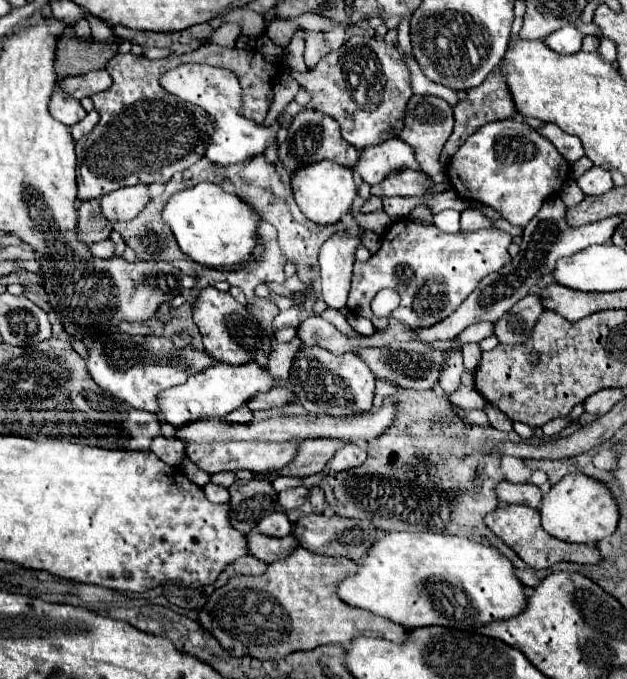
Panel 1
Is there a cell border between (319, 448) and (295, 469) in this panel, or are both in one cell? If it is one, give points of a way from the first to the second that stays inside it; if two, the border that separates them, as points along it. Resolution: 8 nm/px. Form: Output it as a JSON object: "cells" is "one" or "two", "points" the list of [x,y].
{"cells":"one","points":[[297,466]]}

